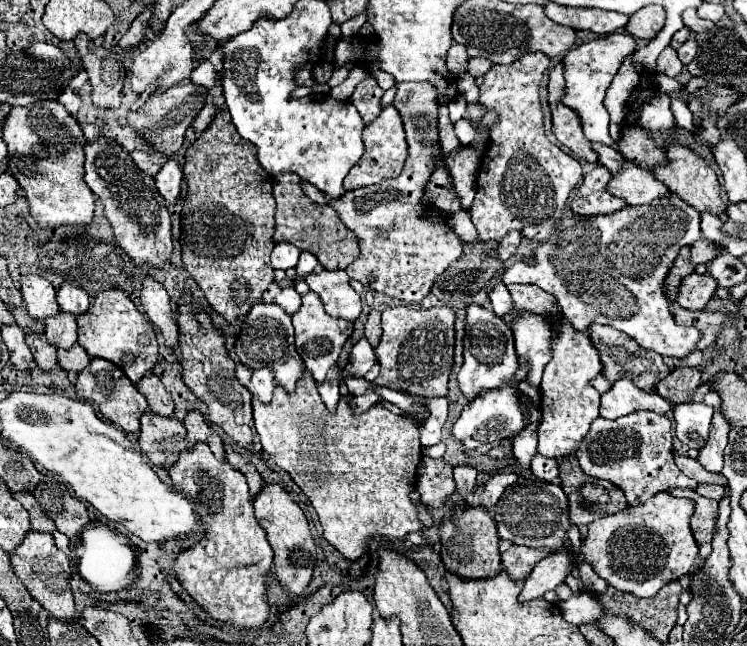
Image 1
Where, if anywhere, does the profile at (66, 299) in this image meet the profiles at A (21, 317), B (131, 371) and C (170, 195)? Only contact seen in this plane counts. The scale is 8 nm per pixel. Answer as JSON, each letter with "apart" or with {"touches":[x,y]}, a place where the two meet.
{"A":"apart","B":{"touches":[87,309]},"C":"apart"}

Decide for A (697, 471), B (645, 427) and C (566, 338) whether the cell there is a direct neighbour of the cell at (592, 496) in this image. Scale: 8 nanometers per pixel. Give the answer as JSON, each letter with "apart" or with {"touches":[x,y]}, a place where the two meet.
{"A":"apart","B":{"touches":[602,479]},"C":{"touches":[566,456]}}

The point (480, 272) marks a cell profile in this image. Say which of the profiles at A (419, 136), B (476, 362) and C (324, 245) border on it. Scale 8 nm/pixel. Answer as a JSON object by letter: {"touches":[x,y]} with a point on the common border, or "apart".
{"A":{"touches":[444,270]},"B":{"touches":[478,305]},"C":"apart"}

